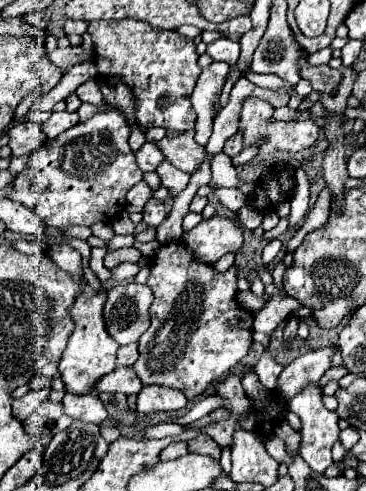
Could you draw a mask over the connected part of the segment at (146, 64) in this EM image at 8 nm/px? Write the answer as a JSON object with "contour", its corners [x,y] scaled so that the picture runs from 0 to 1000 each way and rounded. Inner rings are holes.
{"contour":[[[268,41],[268,45],[246,45],[240,65],[251,69],[257,126],[268,134],[268,147],[279,155],[322,151],[366,183],[372,240],[383,257],[393,261],[437,257],[464,269],[514,269],[530,261],[536,228],[525,228],[519,191],[552,143],[541,134],[541,106],[525,77],[503,77],[481,61],[432,61],[372,41]]]}

